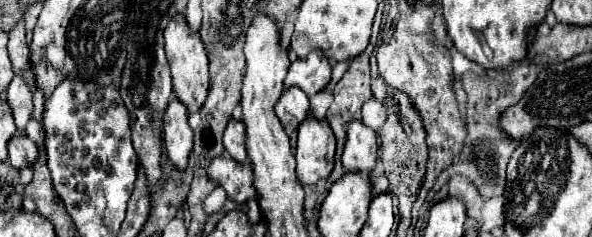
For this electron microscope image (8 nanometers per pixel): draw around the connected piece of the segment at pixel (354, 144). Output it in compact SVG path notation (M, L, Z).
M351 122L343 152L345 172L371 172L377 162L377 134L361 122Z

